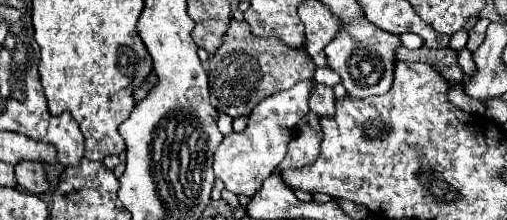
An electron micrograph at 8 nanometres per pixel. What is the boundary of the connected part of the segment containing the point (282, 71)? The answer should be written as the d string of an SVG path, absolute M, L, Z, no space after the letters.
M232 20L224 34L222 46L208 58L208 84L210 102L218 112L230 118L250 116L252 108L274 92L292 88L300 80L312 80L316 66L306 50L292 50L278 38L256 38L248 22Z

